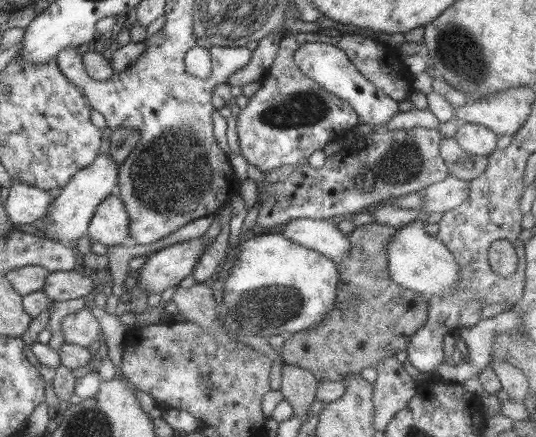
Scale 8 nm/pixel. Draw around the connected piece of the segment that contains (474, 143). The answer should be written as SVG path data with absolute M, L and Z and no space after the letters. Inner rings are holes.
M470 122L459 123L457 131L452 137L466 152L476 156L487 156L495 152L497 134L491 130L472 124Z

